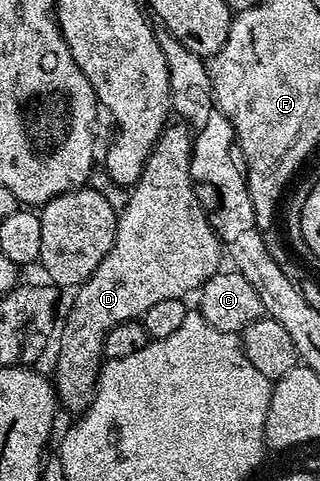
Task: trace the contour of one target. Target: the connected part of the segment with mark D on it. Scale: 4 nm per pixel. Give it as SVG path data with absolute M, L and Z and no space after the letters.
M183 122L169 123L158 138L158 142L148 155L142 174L135 184L131 185L128 201L124 209L119 209L116 217L116 237L110 254L102 260L98 270L85 284L75 289L76 297L72 300L72 309L68 317L63 317L60 336L60 353L56 356L56 376L54 387L56 399L75 414L83 413L92 405L92 397L96 395L96 386L100 379L102 361L105 359L104 343L110 330L127 320L140 320L150 306L157 302L179 300L187 297L187 292L195 293L203 288L210 277L221 271L222 245L212 229L197 188L192 179L191 158L194 132Z

